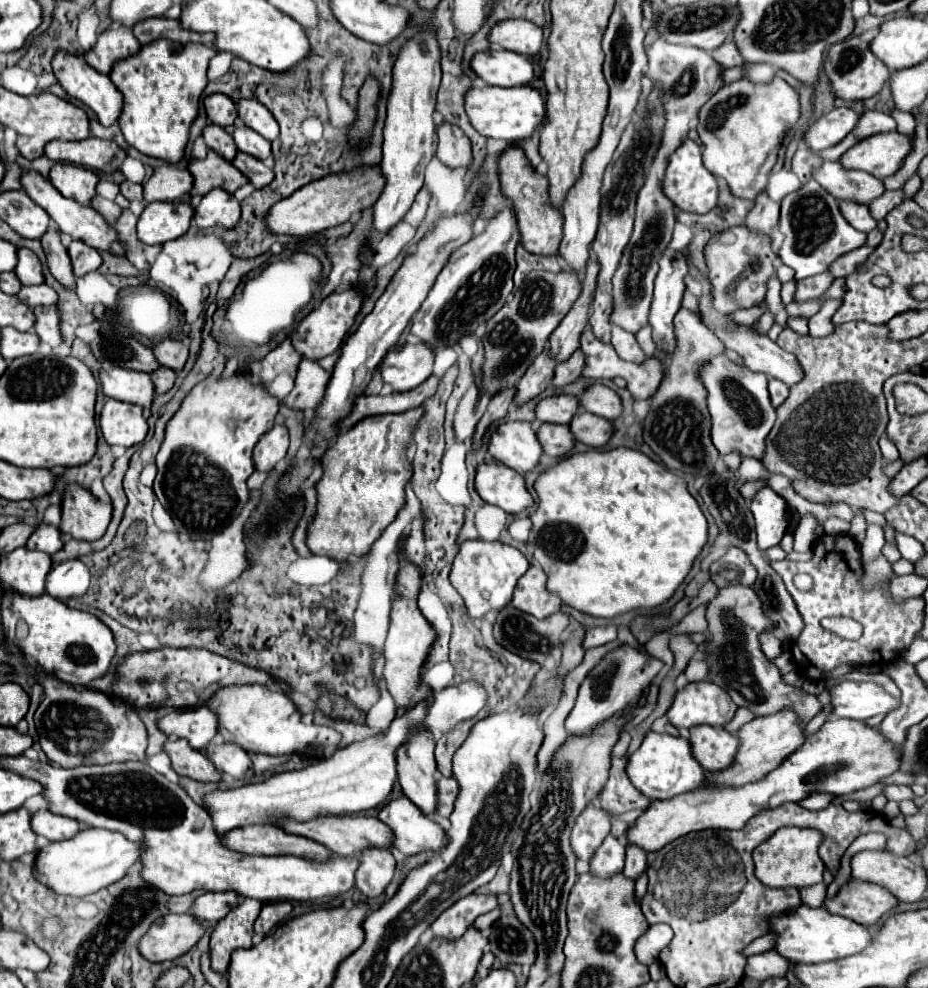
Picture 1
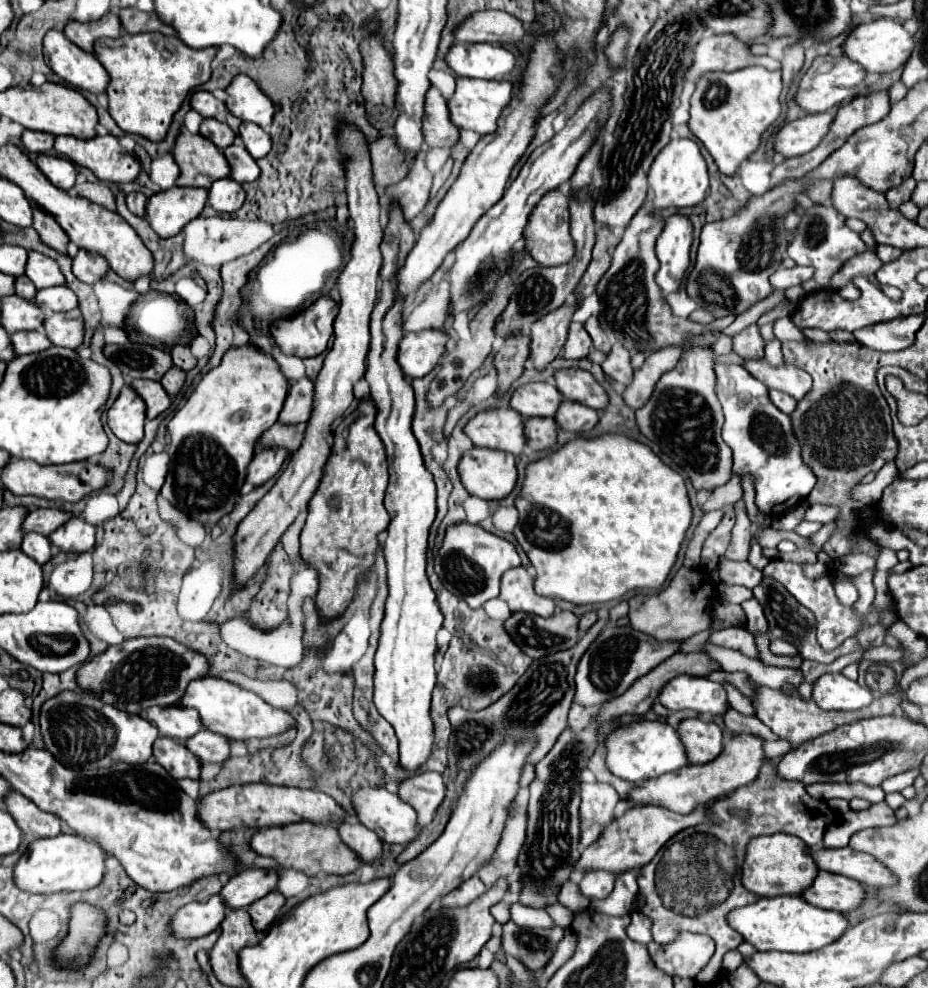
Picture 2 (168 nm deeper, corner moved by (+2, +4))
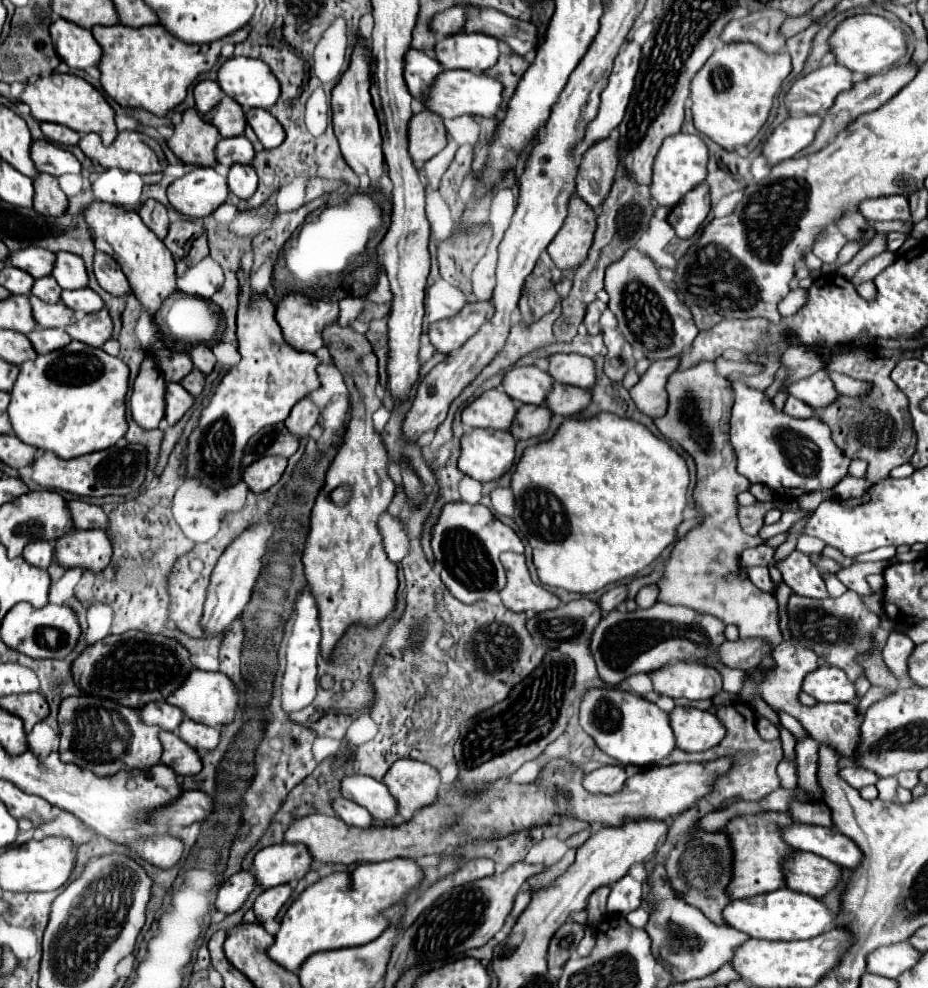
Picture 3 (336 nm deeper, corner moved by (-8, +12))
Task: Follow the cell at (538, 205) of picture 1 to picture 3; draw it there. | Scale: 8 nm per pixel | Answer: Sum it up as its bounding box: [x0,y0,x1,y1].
[547,197,597,271]

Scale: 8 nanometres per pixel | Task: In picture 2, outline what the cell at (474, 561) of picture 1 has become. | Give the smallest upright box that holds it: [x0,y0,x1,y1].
[435,523,521,609]

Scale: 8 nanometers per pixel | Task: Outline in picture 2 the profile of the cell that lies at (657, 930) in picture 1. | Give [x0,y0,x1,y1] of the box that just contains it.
[629,911,653,945]

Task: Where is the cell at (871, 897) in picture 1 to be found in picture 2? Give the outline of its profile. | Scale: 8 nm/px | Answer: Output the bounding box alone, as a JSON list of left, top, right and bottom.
[801,871,867,913]

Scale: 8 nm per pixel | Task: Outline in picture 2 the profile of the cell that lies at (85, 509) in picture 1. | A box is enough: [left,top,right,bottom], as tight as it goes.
[49,517,97,553]

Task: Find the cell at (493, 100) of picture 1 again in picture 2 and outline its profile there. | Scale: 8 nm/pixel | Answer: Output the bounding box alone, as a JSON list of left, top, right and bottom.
[449,77,513,135]

